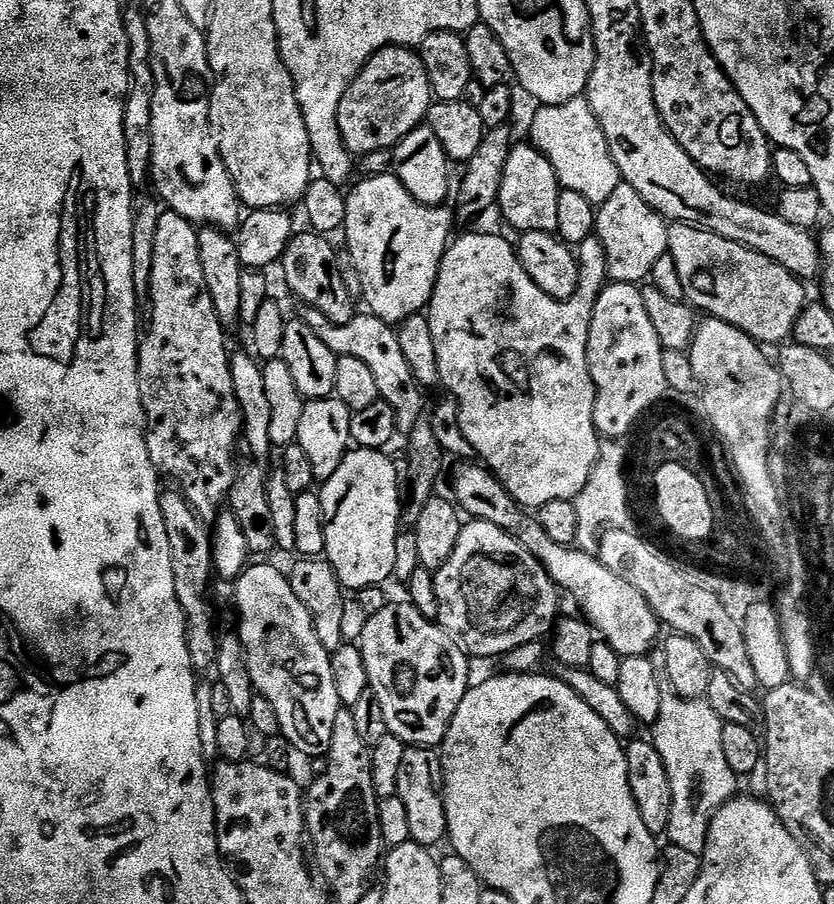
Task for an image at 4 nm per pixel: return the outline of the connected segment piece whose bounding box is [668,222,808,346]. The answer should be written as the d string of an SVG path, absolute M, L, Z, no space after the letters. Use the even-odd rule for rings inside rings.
M671 223L668 227L668 254L674 258L681 275L685 299L705 315L733 325L742 330L757 343L785 343L795 331L797 318L808 303L805 283L799 277L790 275L785 267L780 266L765 255L758 254L744 244L732 239L722 238L716 232L697 225Z

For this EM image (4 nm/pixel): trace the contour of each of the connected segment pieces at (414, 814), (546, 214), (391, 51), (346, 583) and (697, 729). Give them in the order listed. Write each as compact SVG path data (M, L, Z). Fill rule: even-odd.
M408 746L405 747L402 754L402 767L398 769L398 786L396 787L396 795L402 798L402 803L406 805L406 815L410 821L410 841L414 844L420 844L423 848L435 849L435 844L445 843L448 835L448 819L446 818L446 802L444 801L444 761L441 753L432 746Z
M517 143L512 149L510 158L504 171L504 181L500 187L500 200L504 204L504 220L512 228L517 228L517 233L525 232L551 232L558 233L558 198L562 191L562 185L554 166L531 143Z
M393 46L383 48L375 52L373 56L366 62L366 66L362 66L362 70L354 78L354 82L346 90L346 94L342 94L342 102L338 106L338 130L344 139L344 145L348 147L348 151L353 154L363 154L366 152L377 152L378 150L393 149L397 142L402 138L406 138L406 134L410 134L410 130L421 127L426 120L426 110L431 108L434 103L432 95L432 87L430 86L430 78L426 74L426 66L422 66L419 55L411 47L408 46Z
M353 447L342 458L342 466L334 470L329 480L323 481L324 489L318 492L324 511L324 556L345 590L375 588L394 576L396 536L402 530L402 492L400 496L400 476L391 458L384 455L388 454L374 448Z
M671 690L662 694L662 710L658 710L654 725L656 733L651 733L650 739L658 754L662 754L662 762L666 762L666 774L670 774L672 805L666 836L674 846L682 846L682 850L703 853L712 820L720 807L737 795L738 777L730 770L722 750L724 725L707 699L691 700Z

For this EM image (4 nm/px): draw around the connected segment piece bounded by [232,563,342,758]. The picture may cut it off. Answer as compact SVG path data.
M256 564L245 568L244 573L234 581L236 588L232 592L232 596L236 599L236 612L240 615L240 628L238 627L238 635L244 644L244 654L248 666L248 673L252 679L253 689L259 695L264 696L270 702L274 702L274 710L278 710L278 722L280 723L280 731L290 743L296 747L299 752L303 752L309 758L327 757L330 750L330 738L334 738L334 722L338 718L338 714L342 710L340 695L338 694L338 686L334 682L334 670L332 669L332 657L329 649L322 646L322 642L318 638L318 634L314 630L314 622L310 618L310 610L306 610L306 606L302 606L302 602L298 598L298 594L294 594L291 579L287 575L284 576L272 564Z

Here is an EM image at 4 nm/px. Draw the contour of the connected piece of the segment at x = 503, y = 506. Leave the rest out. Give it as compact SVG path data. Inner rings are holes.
M460 462L456 465L454 500L469 517L488 520L519 540L523 548L530 550L530 554L534 554L537 562L547 570L548 577L557 589L564 594L569 592L580 603L579 611L596 629L603 643L612 647L621 658L648 656L651 653L656 639L657 644L661 639L662 625L656 618L656 611L648 605L646 598L642 598L642 594L638 594L638 590L634 590L634 586L630 586L630 582L618 578L614 570L607 568L593 553L581 552L575 546L554 542L554 538L550 538L550 534L546 534L540 525L539 519L516 503L491 468L480 462Z

